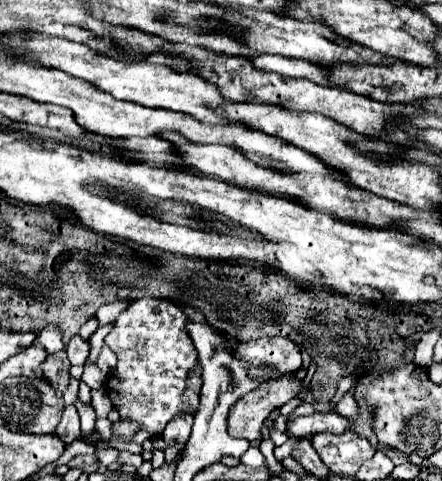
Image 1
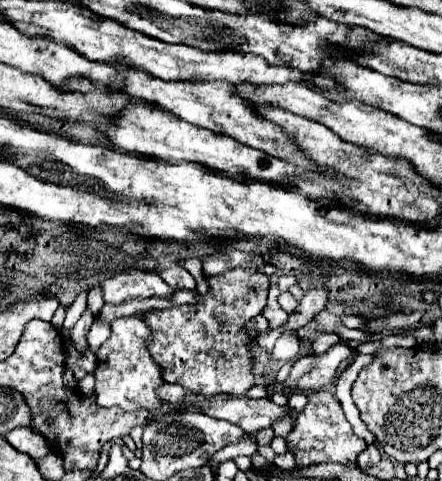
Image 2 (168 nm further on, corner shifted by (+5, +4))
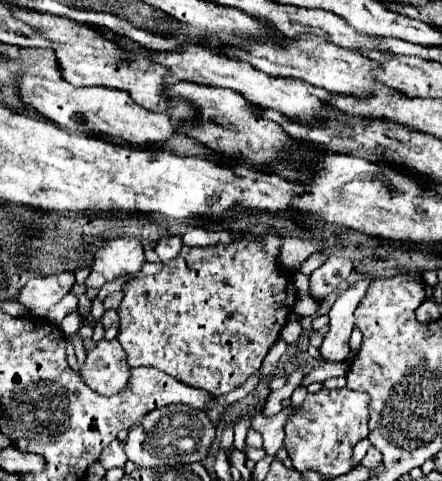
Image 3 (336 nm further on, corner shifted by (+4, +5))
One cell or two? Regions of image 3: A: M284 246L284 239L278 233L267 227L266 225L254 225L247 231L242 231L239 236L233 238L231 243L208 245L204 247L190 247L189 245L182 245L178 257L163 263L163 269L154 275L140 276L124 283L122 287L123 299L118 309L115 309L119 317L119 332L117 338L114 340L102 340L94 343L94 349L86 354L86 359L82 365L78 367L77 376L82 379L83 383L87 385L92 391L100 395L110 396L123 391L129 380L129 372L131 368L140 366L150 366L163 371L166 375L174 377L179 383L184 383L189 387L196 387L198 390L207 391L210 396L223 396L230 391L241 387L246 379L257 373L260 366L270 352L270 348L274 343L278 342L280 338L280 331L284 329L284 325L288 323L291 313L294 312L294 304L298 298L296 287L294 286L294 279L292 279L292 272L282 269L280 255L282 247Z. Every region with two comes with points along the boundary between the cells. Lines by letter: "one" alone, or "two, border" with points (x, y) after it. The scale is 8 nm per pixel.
A: two, border (117, 338), (125, 353), (125, 360), (131, 367)

